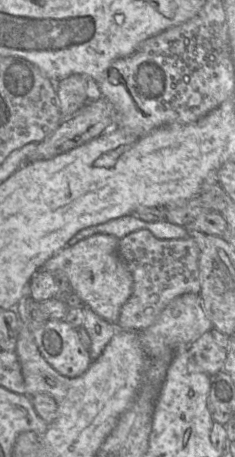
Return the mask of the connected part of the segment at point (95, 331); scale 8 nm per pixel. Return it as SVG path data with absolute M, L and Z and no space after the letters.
M87 304L83 308L83 326L91 339L90 357L95 361L104 351L113 336L121 329L97 315Z

